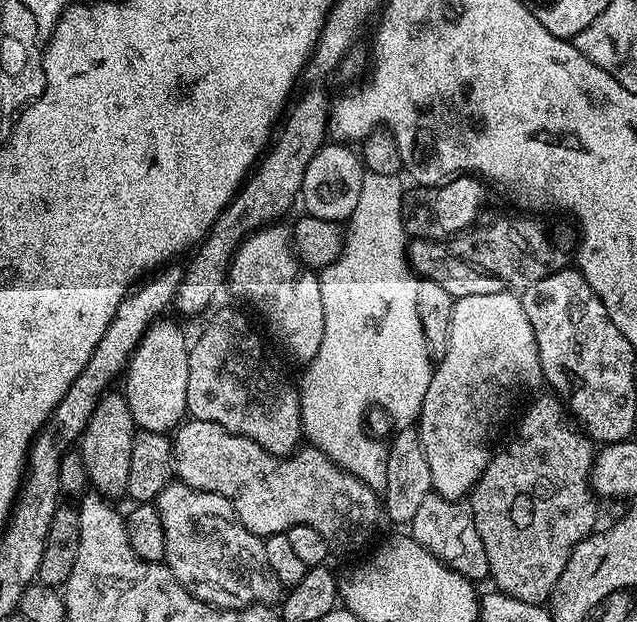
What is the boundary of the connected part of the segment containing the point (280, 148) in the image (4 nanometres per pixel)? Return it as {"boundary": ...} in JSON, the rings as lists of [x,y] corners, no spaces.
{"boundary":[[[306,96],[294,111],[289,111],[282,129],[279,131],[273,146],[269,149],[267,155],[263,157],[258,169],[255,169],[251,176],[245,181],[239,193],[233,198],[231,205],[220,214],[218,220],[212,226],[212,232],[202,240],[200,246],[193,253],[194,258],[190,264],[187,263],[184,279],[178,284],[176,289],[176,297],[174,299],[174,310],[180,314],[200,314],[212,301],[216,298],[216,293],[221,289],[225,289],[228,281],[228,266],[232,262],[232,257],[236,253],[237,248],[253,231],[260,229],[265,224],[281,219],[299,199],[302,180],[305,178],[305,170],[309,166],[310,161],[321,149],[328,138],[328,116],[330,113],[329,99],[322,96]]]}

